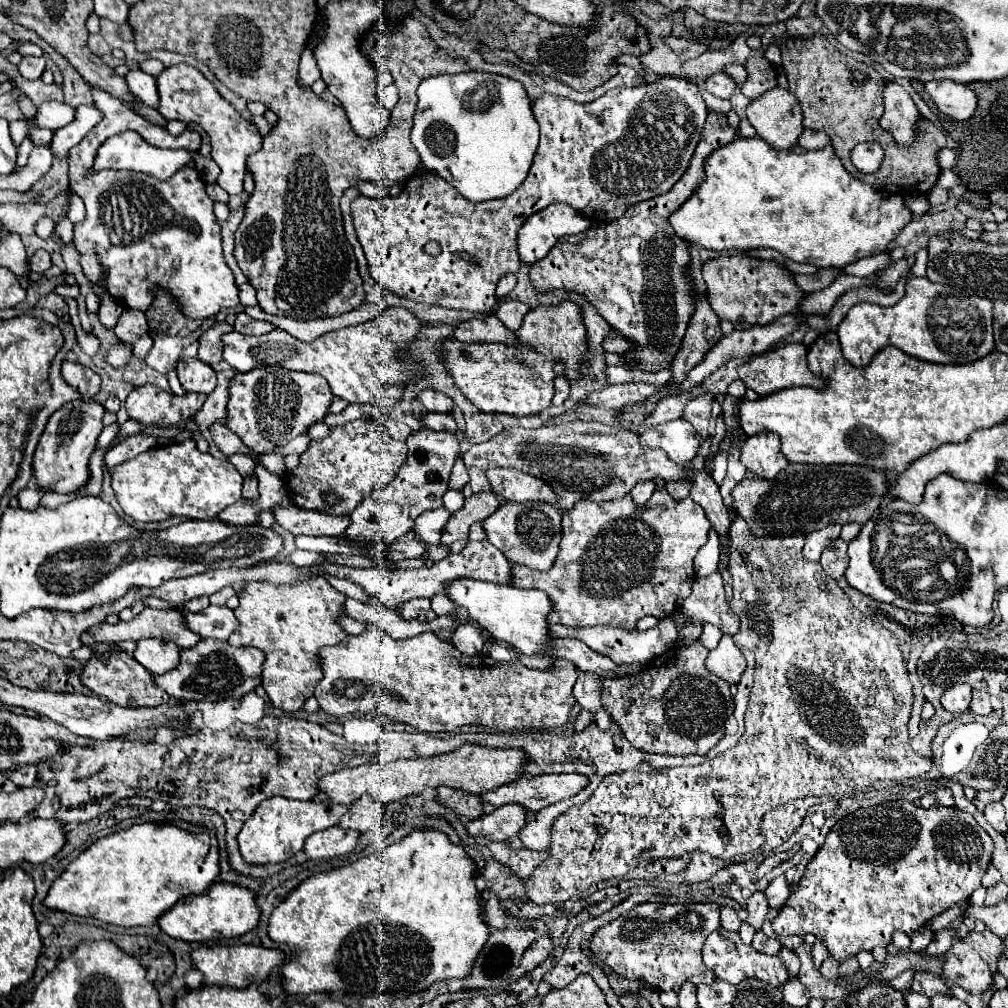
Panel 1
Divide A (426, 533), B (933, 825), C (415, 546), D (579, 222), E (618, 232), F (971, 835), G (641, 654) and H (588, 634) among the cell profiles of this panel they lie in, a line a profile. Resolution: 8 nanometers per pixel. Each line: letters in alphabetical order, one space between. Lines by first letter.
A
B F
C
D
E
G H

